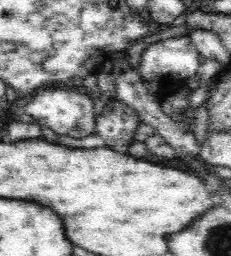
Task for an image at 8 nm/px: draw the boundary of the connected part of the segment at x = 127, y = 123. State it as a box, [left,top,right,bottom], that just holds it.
[95,100,142,147]

